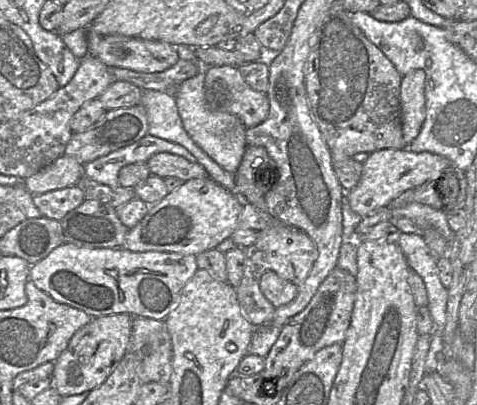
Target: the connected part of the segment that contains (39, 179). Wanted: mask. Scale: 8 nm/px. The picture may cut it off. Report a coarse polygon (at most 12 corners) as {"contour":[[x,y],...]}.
{"contour":[[63,154],[22,180],[30,193],[75,186],[84,165]]}

